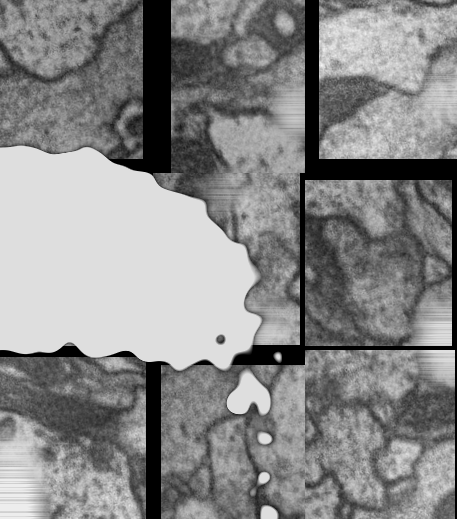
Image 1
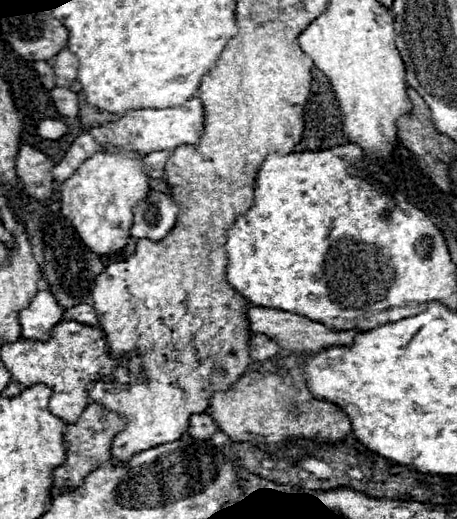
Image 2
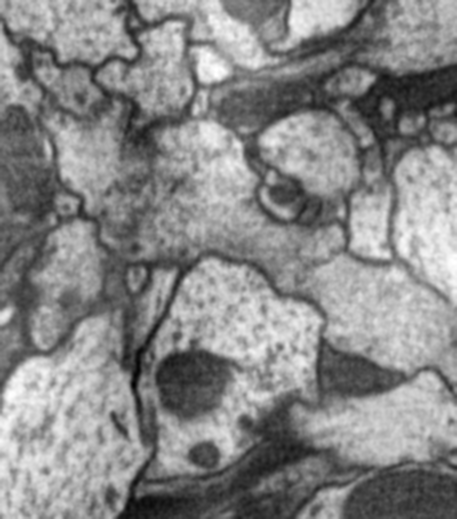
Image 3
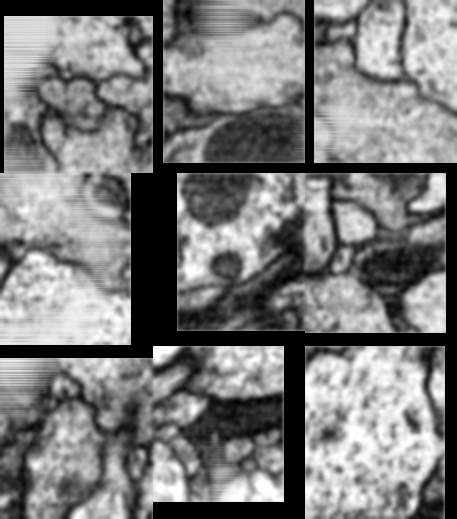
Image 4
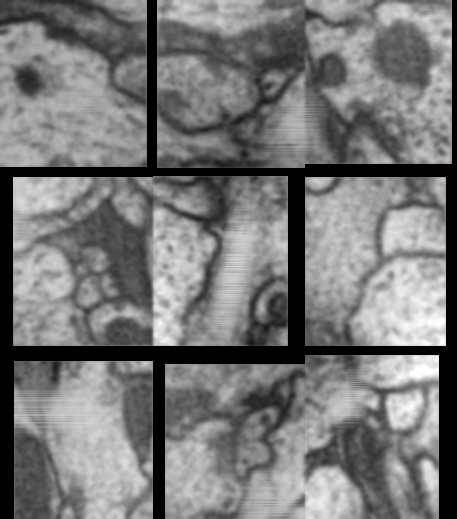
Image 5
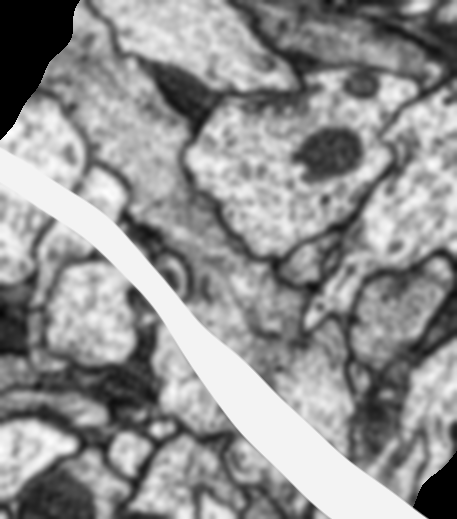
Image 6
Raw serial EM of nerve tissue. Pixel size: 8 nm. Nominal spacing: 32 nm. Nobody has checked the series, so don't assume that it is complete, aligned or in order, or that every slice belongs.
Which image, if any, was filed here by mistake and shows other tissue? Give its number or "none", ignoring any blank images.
none

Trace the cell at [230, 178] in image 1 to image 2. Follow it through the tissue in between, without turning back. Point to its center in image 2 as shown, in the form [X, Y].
[201, 427]

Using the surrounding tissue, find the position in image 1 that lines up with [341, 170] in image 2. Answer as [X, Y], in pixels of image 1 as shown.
[106, 476]

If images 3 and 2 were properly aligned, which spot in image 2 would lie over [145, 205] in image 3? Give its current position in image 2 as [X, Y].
[188, 350]

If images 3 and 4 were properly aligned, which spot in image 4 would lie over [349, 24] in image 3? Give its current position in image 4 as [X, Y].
[175, 353]

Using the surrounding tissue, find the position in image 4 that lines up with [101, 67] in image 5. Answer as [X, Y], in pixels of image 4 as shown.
[322, 360]

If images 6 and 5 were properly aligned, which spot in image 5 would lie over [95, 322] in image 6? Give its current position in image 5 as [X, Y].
[323, 514]

